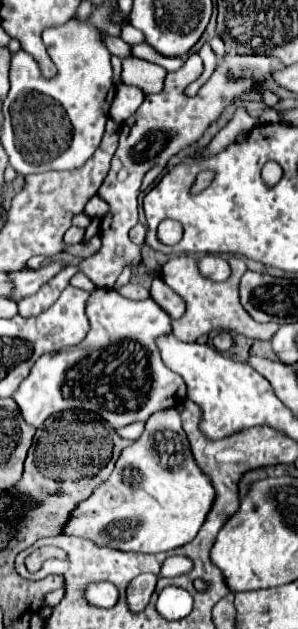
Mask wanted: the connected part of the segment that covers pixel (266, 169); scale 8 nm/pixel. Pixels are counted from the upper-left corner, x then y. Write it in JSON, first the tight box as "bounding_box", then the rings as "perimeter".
{"bounding_box":[261,161,282,187],"perimeter":[[[269,161],[264,165],[261,177],[268,187],[272,187],[272,185],[276,185],[276,181],[282,179],[282,168],[278,163]]]}

